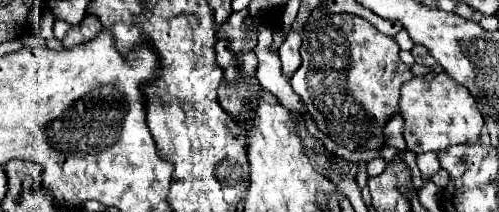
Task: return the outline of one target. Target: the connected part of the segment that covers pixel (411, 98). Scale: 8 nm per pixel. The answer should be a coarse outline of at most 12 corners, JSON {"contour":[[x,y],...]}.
{"contour":[[447,74],[401,86],[407,150],[481,138],[475,98]]}

